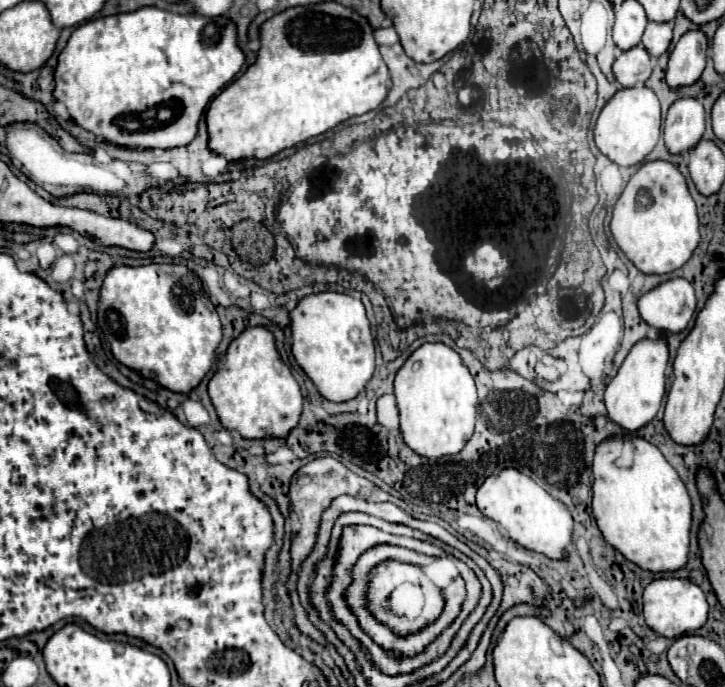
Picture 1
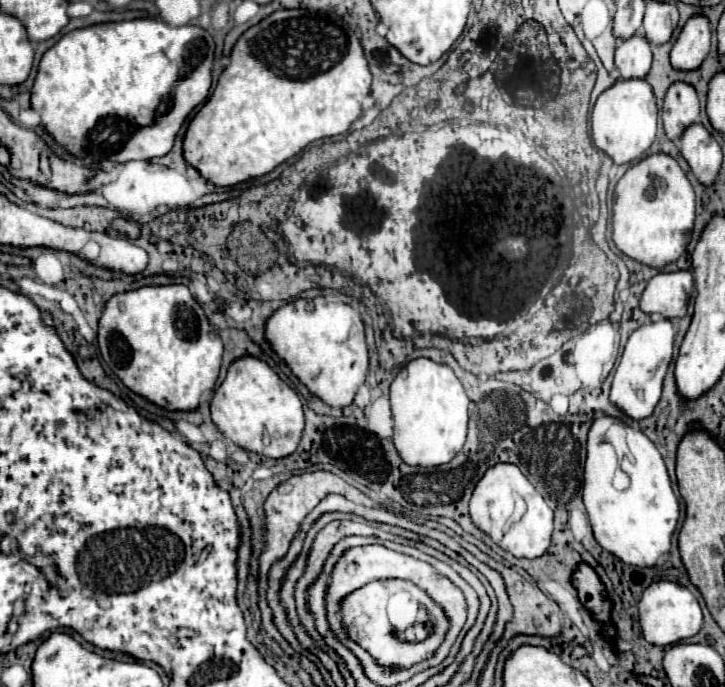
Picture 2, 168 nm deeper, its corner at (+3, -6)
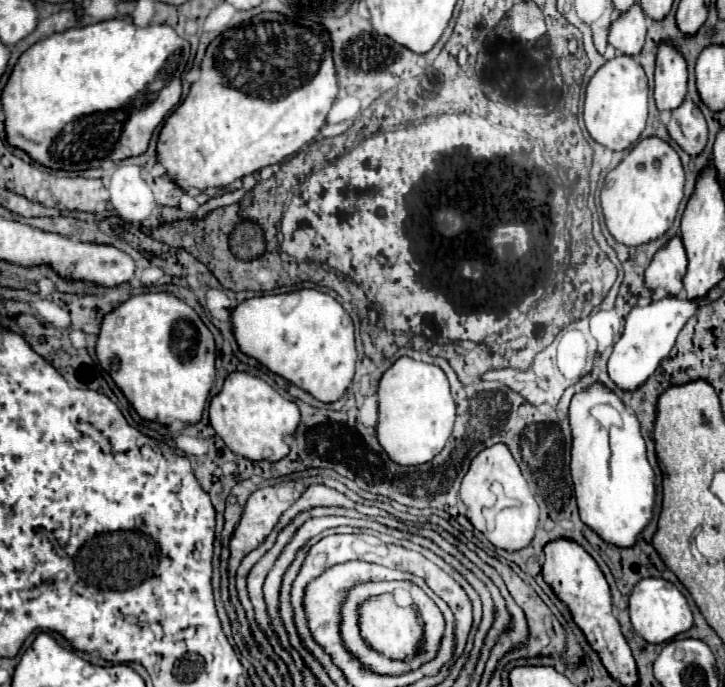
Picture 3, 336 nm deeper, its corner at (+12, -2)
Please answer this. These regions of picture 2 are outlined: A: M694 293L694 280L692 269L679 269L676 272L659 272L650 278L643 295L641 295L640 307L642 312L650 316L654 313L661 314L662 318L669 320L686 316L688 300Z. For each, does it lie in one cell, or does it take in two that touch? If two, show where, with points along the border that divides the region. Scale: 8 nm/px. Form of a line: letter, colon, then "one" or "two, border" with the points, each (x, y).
A: one

